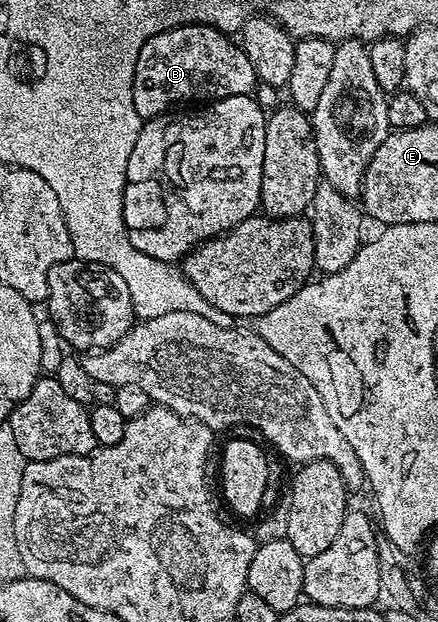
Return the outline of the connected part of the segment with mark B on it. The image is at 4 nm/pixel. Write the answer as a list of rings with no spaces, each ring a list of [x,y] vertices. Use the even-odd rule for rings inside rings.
[[[180,24],[176,28],[170,28],[166,32],[156,34],[152,38],[148,38],[148,42],[144,42],[144,46],[140,50],[140,58],[136,58],[136,70],[134,71],[134,77],[132,78],[132,106],[136,106],[136,114],[140,114],[140,118],[145,122],[151,120],[153,116],[160,116],[169,113],[177,100],[202,100],[198,102],[209,102],[211,100],[223,100],[229,96],[248,96],[255,90],[254,87],[259,87],[260,81],[256,70],[252,66],[252,62],[248,62],[248,54],[244,54],[241,43],[235,42],[234,44],[229,35],[220,30],[216,30],[212,26],[207,24]]]

